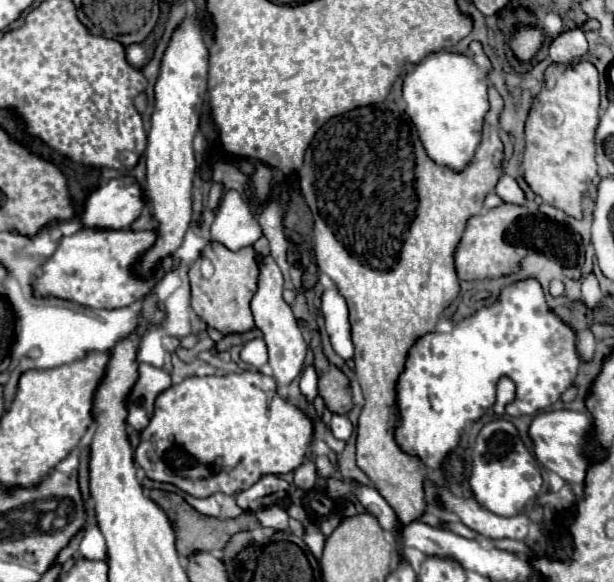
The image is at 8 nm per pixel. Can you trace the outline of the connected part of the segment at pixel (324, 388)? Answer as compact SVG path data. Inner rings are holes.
M316 366L318 372L318 394L332 414L348 414L352 408L352 390L342 370L334 366Z

